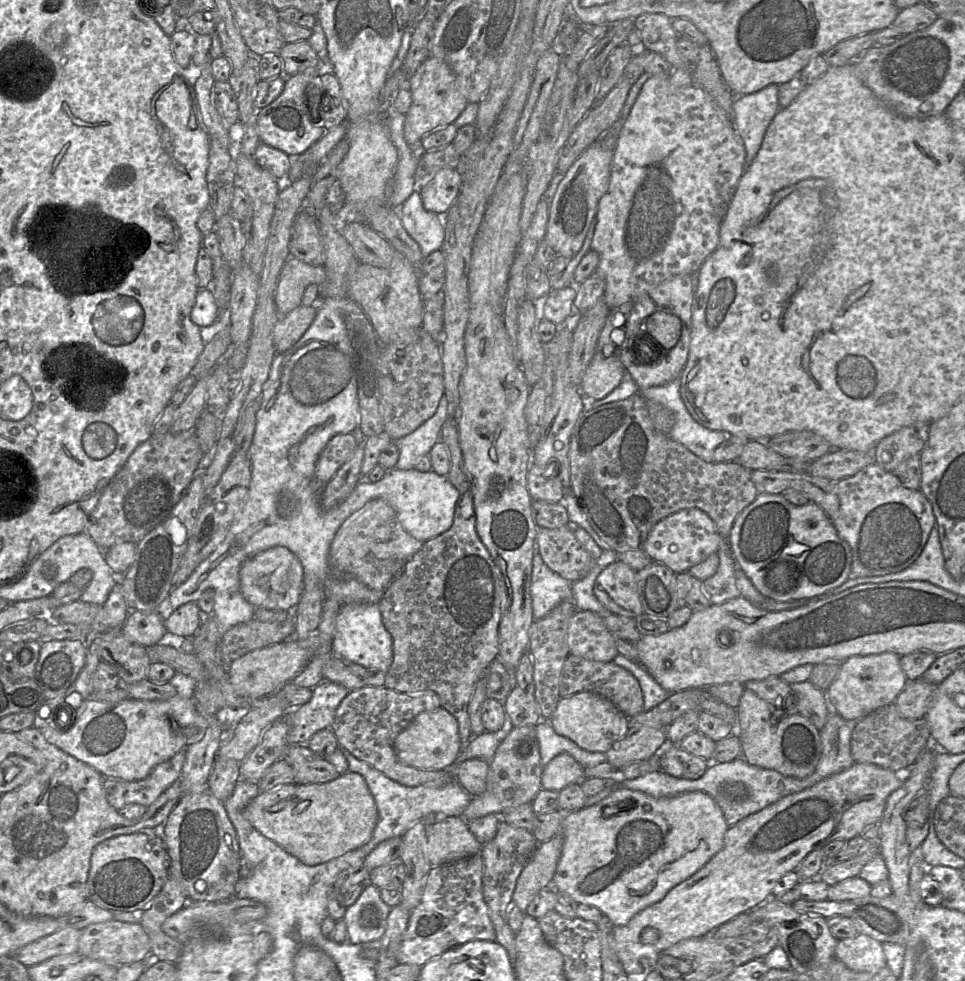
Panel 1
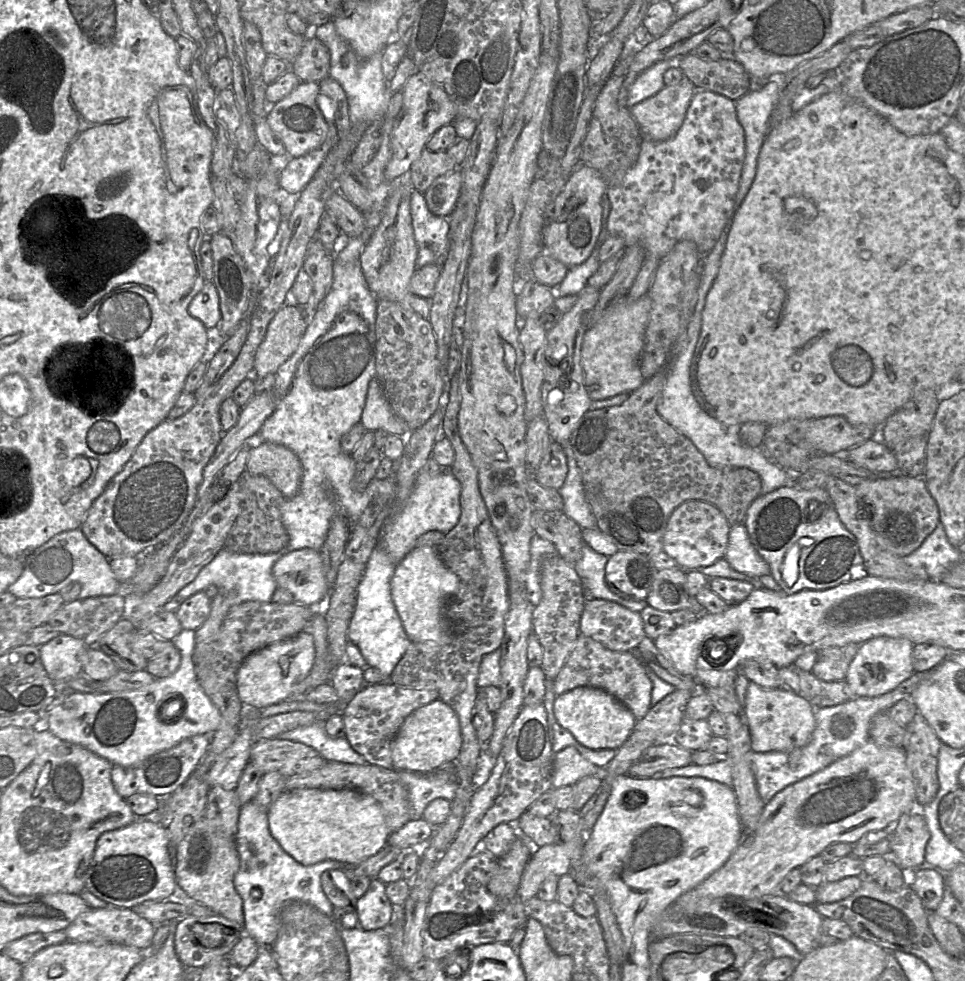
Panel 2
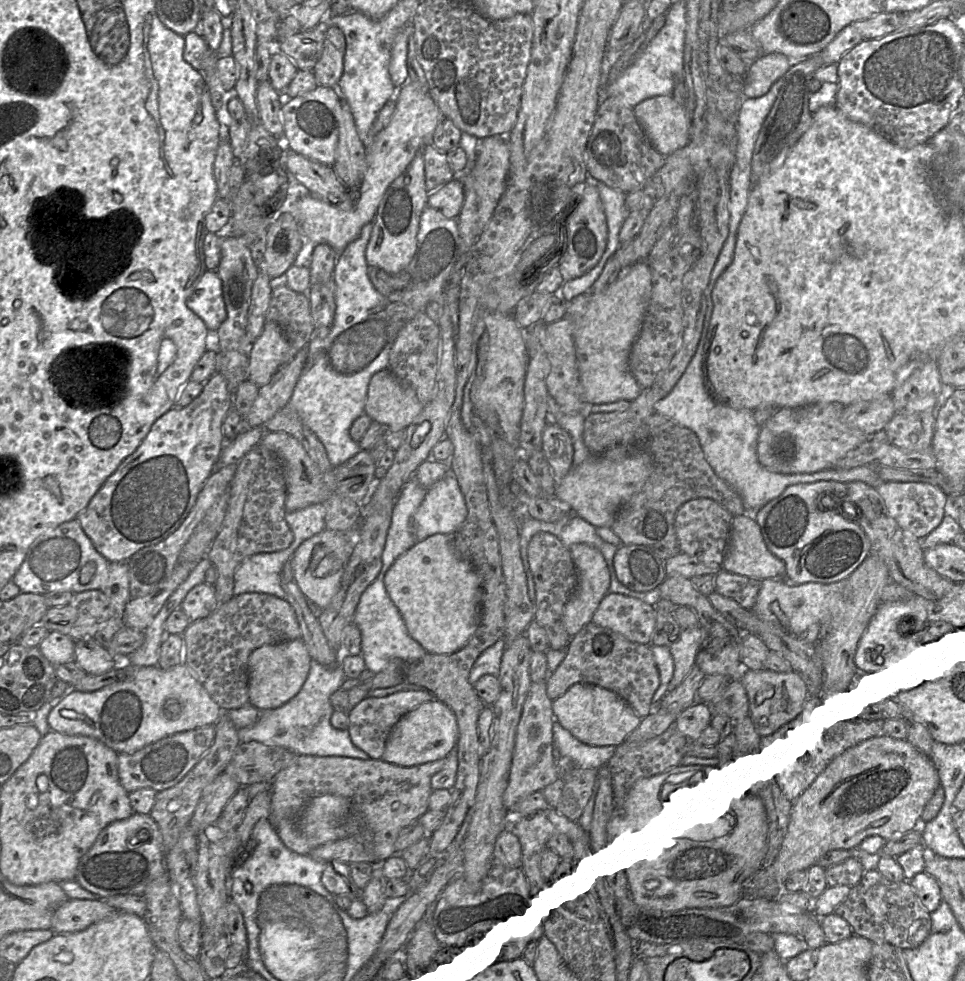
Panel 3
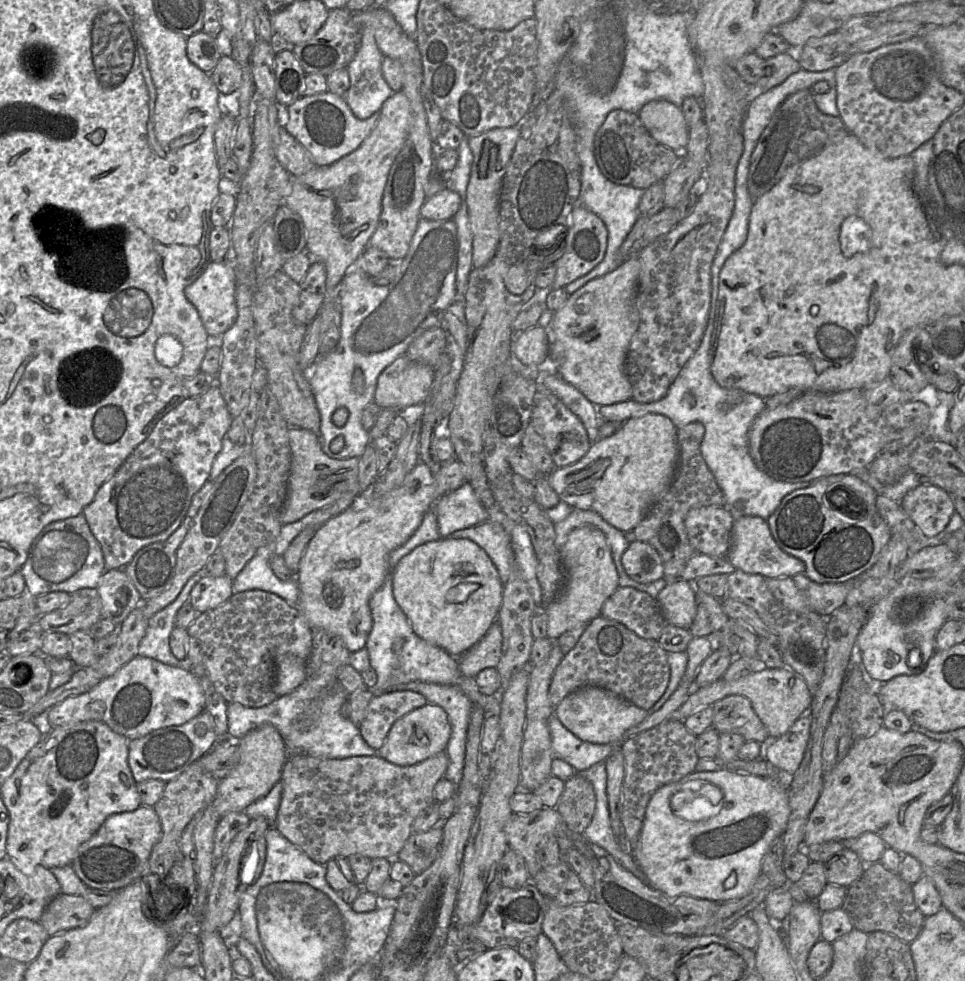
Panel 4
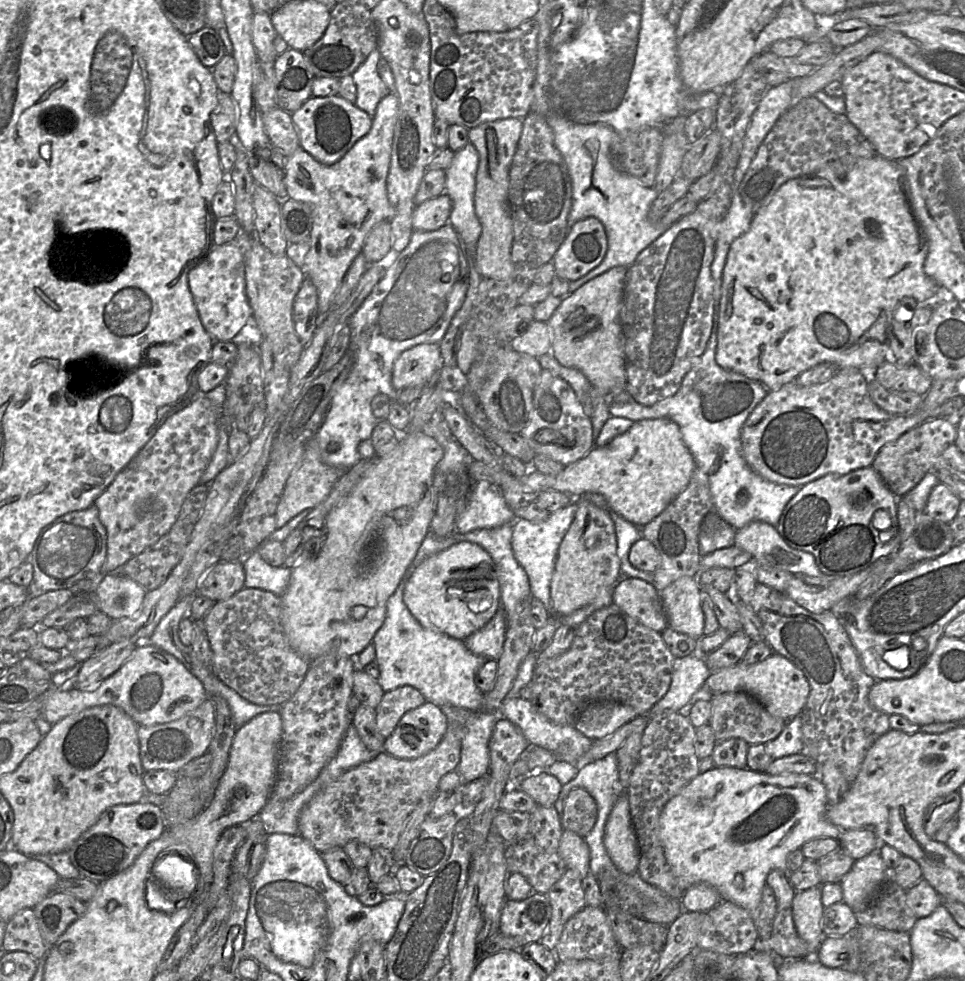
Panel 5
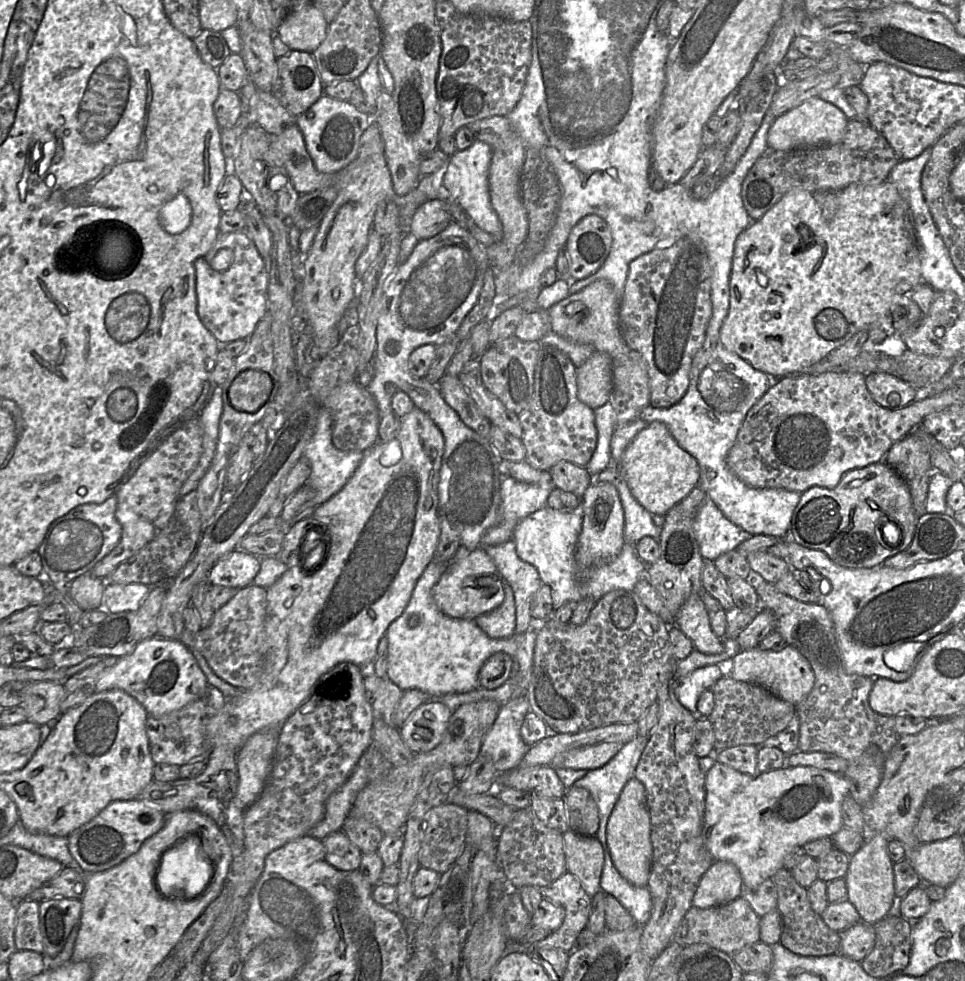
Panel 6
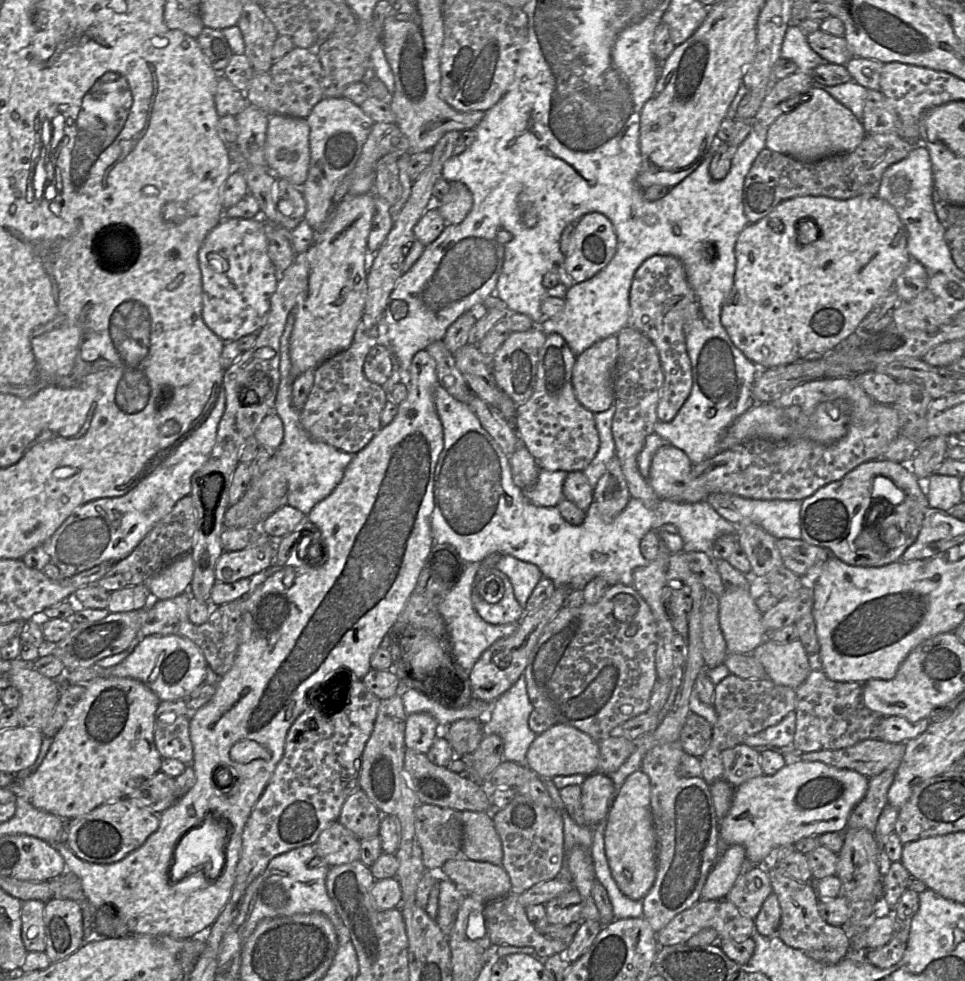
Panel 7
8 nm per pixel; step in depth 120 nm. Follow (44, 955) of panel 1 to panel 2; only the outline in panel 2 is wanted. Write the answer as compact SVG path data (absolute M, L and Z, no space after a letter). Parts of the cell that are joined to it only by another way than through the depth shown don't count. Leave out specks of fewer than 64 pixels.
M64 931L50 933L37 932L8 943L1 952L21 965L24 965L41 949L66 941L68 941L68 938Z

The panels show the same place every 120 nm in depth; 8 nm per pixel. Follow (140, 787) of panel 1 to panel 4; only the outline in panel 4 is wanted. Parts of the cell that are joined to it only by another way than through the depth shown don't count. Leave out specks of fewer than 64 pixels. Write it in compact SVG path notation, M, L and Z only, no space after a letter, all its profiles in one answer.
M204 710L185 724L161 728L130 741L128 764L136 783L149 779L158 779L167 783L210 752L216 744L215 722L211 714Z

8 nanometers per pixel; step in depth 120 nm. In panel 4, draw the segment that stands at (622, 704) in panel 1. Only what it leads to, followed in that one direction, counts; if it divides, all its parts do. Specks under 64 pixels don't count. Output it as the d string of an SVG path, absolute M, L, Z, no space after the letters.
M599 615L595 619L593 619L591 622L589 622L589 624L587 625L583 634L580 636L578 642L574 646L574 648L572 650L570 650L564 656L562 661L557 666L557 668L553 674L553 677L552 677L550 687L549 687L549 692L548 692L549 700L552 704L552 706L556 707L571 692L573 692L581 687L584 687L584 686L597 686L597 687L609 690L612 693L616 694L617 696L634 704L635 706L648 711L660 699L660 697L663 695L663 693L668 685L670 669L669 669L669 665L668 665L667 655L668 655L668 652L661 648L661 646L659 645L657 640L648 640L648 639L640 638L634 632L632 632L630 629L628 629L625 625L621 624L620 622L617 622L617 621L611 620L611 619L607 619L607 618L604 618Z

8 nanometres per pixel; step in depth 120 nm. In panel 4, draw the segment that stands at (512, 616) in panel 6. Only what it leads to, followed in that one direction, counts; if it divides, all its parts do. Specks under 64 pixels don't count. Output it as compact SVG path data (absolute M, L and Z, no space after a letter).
M495 620L485 635L459 658L461 673L467 677L489 667L496 668L502 653L502 633L500 623Z

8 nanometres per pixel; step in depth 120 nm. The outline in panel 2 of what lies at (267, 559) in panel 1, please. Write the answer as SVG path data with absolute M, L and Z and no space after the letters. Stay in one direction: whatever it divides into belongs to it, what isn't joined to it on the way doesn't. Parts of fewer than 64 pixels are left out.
M302 548L279 558L272 574L278 587L288 590L294 602L306 607L320 602L332 590L325 578L320 551Z

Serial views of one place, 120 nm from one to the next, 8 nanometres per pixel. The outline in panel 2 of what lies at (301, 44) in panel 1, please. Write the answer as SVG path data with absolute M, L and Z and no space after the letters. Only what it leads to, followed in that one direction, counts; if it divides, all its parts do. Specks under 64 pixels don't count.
M313 35L307 37L303 47L290 64L293 71L301 81L320 82L329 76L330 53L328 48Z

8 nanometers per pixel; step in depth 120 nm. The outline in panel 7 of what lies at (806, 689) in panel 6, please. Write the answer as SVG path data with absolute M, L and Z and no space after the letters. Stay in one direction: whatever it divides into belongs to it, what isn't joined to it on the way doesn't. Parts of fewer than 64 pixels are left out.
M765 639L752 654L763 665L766 676L776 682L798 689L808 678L809 656L799 639L790 643Z

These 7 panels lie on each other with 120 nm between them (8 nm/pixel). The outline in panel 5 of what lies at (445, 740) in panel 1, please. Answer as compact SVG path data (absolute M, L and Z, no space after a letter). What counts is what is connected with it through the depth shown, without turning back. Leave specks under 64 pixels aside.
M426 701L402 715L393 732L385 738L383 751L402 759L420 757L440 743L447 727L442 709Z

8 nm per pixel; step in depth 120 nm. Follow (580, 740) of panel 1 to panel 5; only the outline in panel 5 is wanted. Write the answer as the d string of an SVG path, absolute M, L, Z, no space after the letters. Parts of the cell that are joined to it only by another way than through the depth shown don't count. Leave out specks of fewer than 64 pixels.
M593 702L582 710L573 726L589 739L596 740L612 734L638 716L637 711L628 705Z

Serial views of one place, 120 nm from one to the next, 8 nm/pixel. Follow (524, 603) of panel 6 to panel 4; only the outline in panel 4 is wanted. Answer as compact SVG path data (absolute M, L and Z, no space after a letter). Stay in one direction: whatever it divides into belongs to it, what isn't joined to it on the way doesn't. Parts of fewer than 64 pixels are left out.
M486 521L476 526L458 530L450 538L468 539L481 547L496 567L504 584L515 567L515 553L511 536L499 522Z

